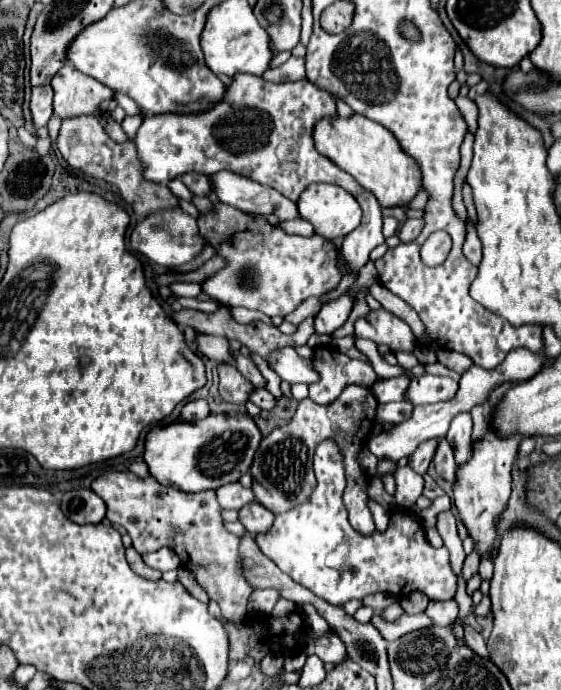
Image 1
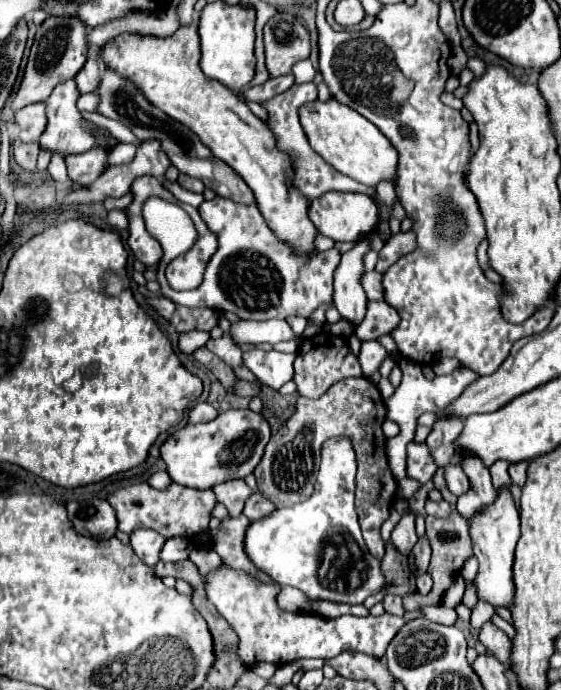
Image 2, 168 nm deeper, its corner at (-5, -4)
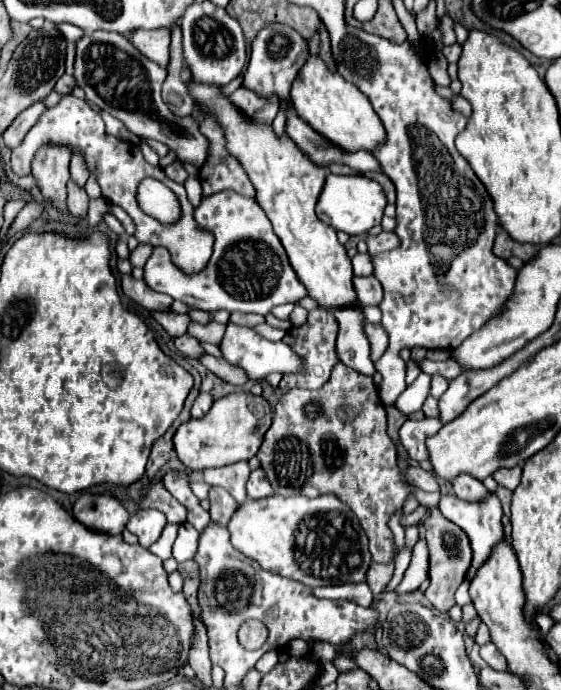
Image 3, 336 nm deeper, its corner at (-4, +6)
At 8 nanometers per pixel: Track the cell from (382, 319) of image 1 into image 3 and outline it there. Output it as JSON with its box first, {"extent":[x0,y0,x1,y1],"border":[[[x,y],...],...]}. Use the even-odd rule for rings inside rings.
{"extent":[354,276,384,306],"border":[[[374,276],[354,278],[354,290],[358,294],[360,304],[366,304],[366,306],[378,306],[384,296],[382,284]]]}

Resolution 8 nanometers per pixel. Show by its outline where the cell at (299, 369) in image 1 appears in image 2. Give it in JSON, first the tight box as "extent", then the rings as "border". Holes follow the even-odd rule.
{"extent":[243,350,295,390],"border":[[[247,350],[243,352],[243,364],[255,374],[259,384],[265,384],[273,390],[279,390],[285,382],[291,380],[295,354],[283,354],[277,350]]]}

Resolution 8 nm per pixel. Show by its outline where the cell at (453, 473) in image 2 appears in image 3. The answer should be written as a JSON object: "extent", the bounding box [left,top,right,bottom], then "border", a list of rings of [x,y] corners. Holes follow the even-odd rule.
{"extent":[450,476,488,500],"border":[[[456,476],[454,480],[450,480],[454,492],[458,498],[464,498],[464,500],[482,500],[488,490],[484,488],[484,484],[480,480],[474,480],[470,476]]]}

